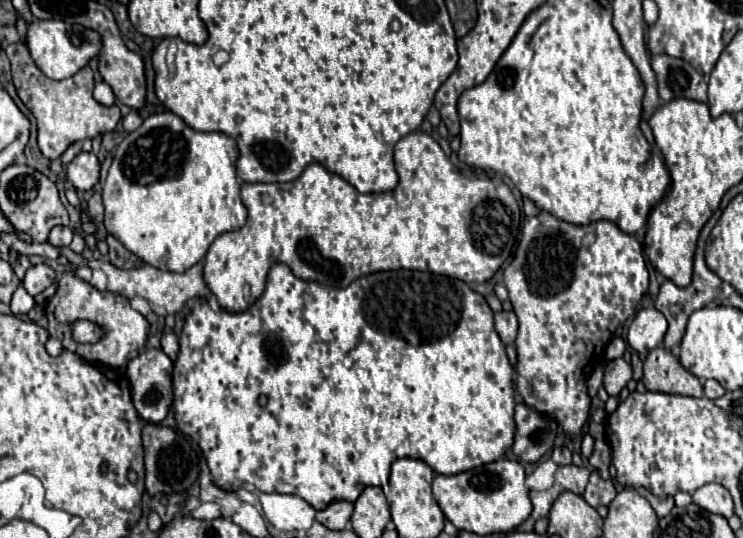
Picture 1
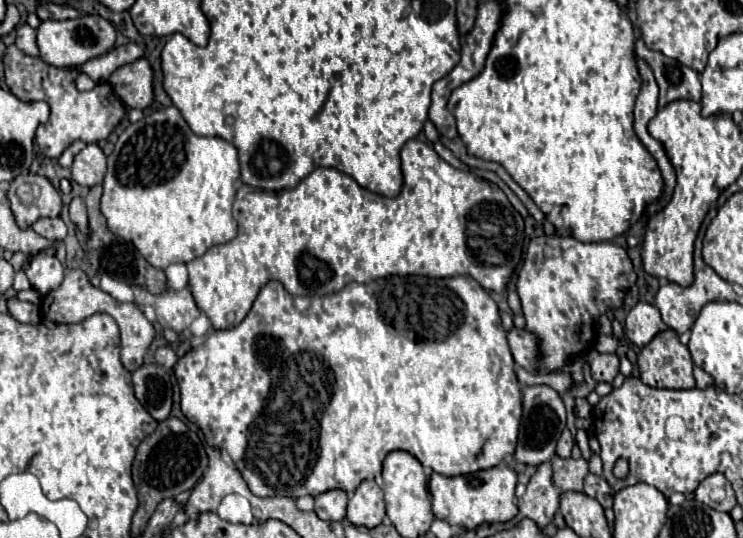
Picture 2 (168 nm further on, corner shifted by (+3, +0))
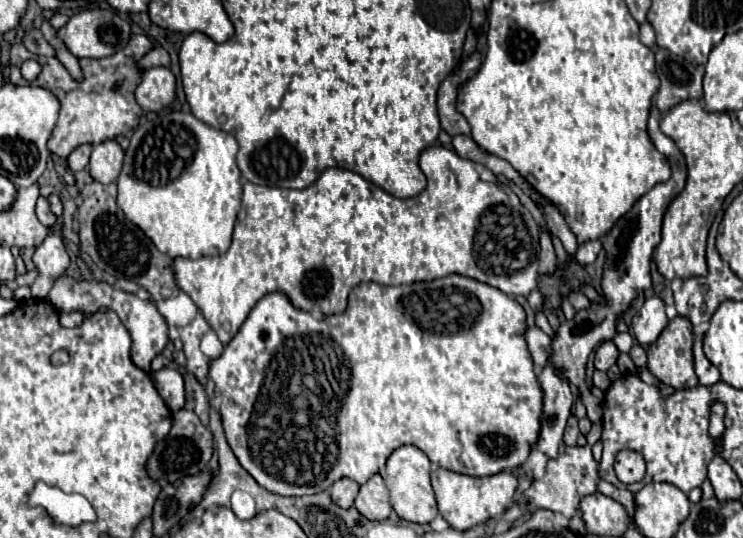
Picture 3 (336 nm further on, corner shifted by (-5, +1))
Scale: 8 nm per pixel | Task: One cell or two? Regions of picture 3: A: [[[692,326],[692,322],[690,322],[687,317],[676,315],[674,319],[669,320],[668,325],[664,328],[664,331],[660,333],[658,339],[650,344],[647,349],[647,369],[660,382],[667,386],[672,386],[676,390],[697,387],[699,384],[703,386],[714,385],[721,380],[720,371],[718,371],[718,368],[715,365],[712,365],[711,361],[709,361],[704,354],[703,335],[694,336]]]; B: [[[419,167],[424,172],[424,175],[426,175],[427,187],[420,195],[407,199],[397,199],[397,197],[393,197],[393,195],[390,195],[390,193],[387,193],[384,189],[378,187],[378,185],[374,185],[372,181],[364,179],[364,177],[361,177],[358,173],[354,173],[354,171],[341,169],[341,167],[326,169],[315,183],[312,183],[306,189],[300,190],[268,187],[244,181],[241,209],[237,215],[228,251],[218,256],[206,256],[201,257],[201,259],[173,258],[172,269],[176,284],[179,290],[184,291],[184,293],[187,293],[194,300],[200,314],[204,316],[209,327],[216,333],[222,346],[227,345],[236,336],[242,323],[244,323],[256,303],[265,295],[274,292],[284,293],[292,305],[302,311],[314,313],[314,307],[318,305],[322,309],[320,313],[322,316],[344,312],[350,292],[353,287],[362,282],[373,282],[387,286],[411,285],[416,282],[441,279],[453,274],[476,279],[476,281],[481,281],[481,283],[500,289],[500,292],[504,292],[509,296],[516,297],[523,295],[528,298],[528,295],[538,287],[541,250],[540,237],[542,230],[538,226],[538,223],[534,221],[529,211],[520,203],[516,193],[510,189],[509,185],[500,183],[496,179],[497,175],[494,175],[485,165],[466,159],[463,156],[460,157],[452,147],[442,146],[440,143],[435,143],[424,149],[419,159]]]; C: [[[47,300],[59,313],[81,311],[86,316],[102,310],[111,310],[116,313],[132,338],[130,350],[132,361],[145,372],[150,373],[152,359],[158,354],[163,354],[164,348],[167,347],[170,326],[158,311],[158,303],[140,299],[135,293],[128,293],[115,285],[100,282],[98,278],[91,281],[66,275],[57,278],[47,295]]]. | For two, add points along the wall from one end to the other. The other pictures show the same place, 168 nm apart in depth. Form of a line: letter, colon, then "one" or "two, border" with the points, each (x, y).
A: two, border (695, 336), (692, 342), (692, 357), (694, 372), (699, 383)
B: one
C: one

